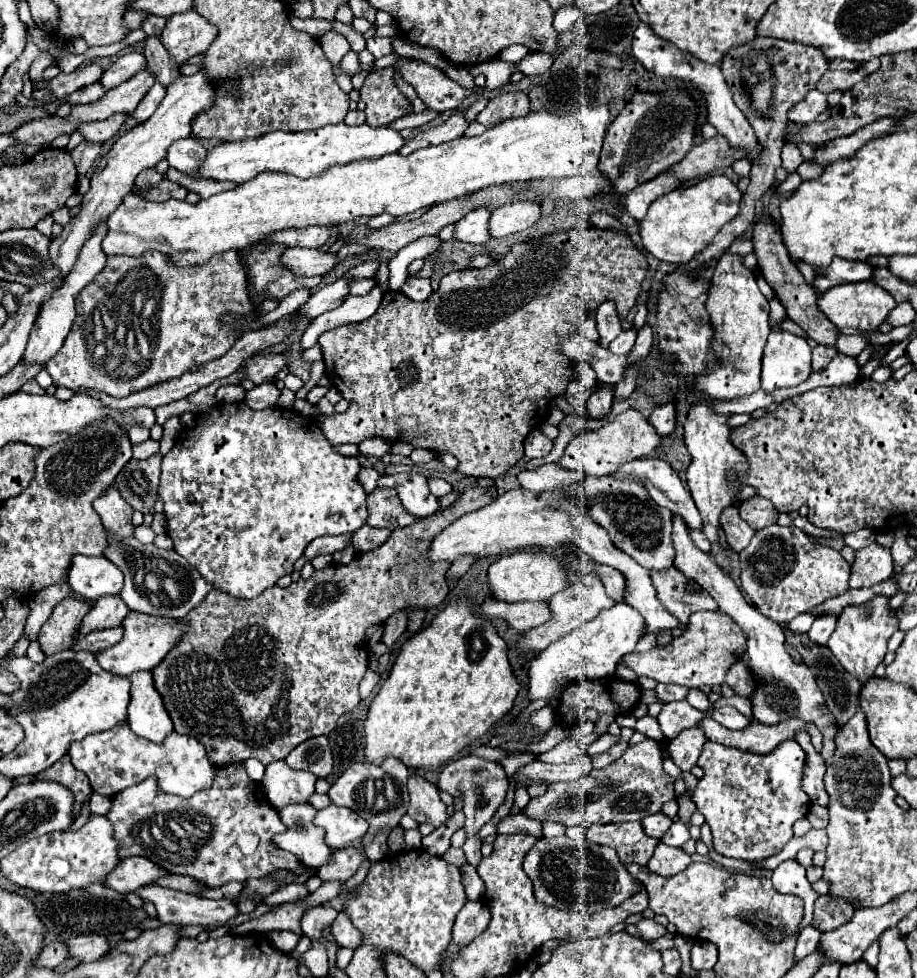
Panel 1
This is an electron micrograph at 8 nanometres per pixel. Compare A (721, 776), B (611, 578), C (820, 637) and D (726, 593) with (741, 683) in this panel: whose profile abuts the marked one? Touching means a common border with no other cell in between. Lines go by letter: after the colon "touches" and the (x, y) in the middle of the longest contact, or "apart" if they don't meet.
A: apart
B: apart
C: apart
D: touches (752, 676)

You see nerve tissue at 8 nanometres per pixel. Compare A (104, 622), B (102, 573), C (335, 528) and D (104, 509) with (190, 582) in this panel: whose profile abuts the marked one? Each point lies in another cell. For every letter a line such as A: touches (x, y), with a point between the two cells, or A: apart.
A: touches (124, 602)
B: touches (118, 568)
C: touches (194, 568)
D: touches (121, 538)

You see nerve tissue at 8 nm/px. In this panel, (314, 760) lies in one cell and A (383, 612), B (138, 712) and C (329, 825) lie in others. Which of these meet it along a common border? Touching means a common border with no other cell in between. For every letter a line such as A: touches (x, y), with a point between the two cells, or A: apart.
A: touches (302, 742)
B: apart
C: apart

